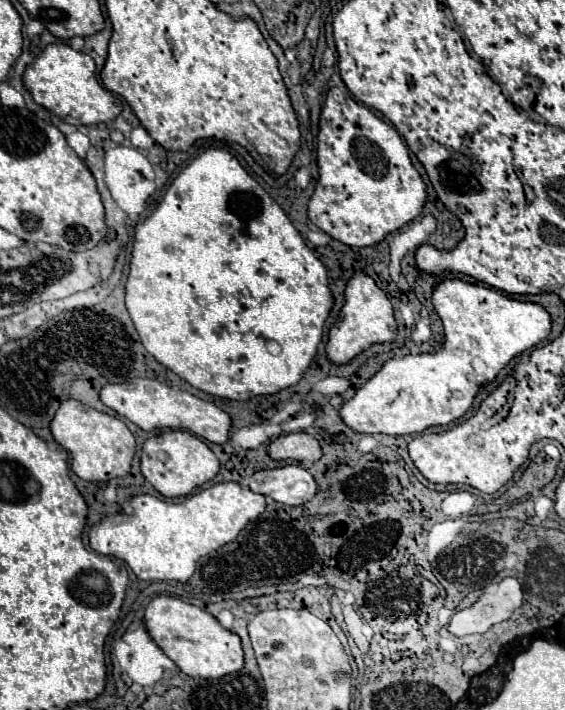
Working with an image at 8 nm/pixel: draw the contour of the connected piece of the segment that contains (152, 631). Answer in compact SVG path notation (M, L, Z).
M155 597L145 609L145 627L155 645L189 677L217 679L243 667L243 649L235 633L221 627L221 623L205 609L189 605L177 597Z

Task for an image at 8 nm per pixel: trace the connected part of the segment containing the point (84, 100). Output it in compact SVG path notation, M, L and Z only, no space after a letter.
M67 43L49 45L27 69L23 83L33 99L71 125L97 125L113 121L121 113L121 99L101 87L95 75L95 61Z

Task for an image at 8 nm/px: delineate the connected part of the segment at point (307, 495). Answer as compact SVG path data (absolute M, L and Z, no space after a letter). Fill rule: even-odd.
M285 465L277 469L257 471L249 479L249 489L271 497L283 505L303 505L317 493L317 483L309 471L299 465Z

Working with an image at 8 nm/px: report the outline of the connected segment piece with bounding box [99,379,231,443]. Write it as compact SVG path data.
M131 379L127 383L119 383L119 385L109 383L101 389L99 399L103 405L107 405L115 413L123 415L125 419L129 419L143 431L169 427L169 429L191 431L211 443L225 443L229 439L231 419L225 411L221 411L217 405L203 401L187 391L171 389L169 385L159 383L157 379Z

